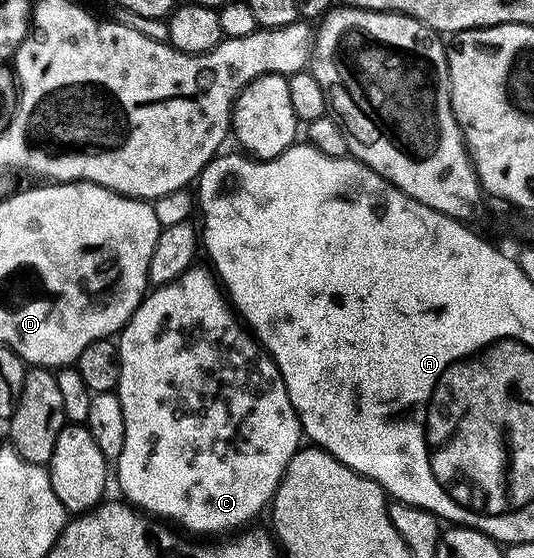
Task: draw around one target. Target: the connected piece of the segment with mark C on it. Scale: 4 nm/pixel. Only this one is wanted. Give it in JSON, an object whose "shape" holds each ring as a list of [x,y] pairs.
{"shape":[[[192,267],[188,273],[181,275],[173,283],[158,286],[154,291],[148,292],[131,322],[118,334],[121,383],[117,392],[121,399],[121,411],[125,411],[125,451],[121,451],[117,468],[119,468],[119,489],[123,492],[121,497],[126,504],[152,519],[170,523],[172,526],[180,525],[175,527],[184,534],[196,533],[199,536],[196,538],[199,539],[223,539],[254,526],[258,522],[255,520],[262,513],[264,516],[268,512],[269,506],[274,502],[275,493],[285,479],[289,463],[304,444],[305,434],[297,411],[289,399],[285,379],[281,379],[277,363],[245,328],[235,310],[225,300],[216,278],[206,268],[205,270],[199,268]]]}

